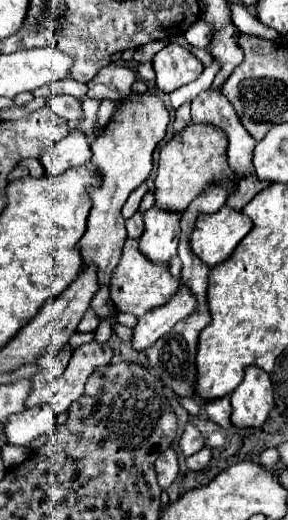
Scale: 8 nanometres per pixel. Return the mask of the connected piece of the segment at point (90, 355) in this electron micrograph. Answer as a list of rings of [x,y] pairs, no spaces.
[[[91,341],[91,343],[85,343],[85,345],[79,345],[77,349],[73,349],[73,357],[65,369],[65,373],[55,379],[55,381],[45,381],[43,377],[35,377],[33,379],[33,389],[25,401],[27,407],[35,407],[35,405],[51,405],[53,413],[63,413],[71,407],[73,401],[77,401],[81,395],[83,395],[83,389],[85,389],[85,383],[89,379],[89,375],[101,367],[101,365],[109,365],[111,363],[111,357],[113,357],[113,349],[109,347],[109,343],[97,343],[97,341]]]

